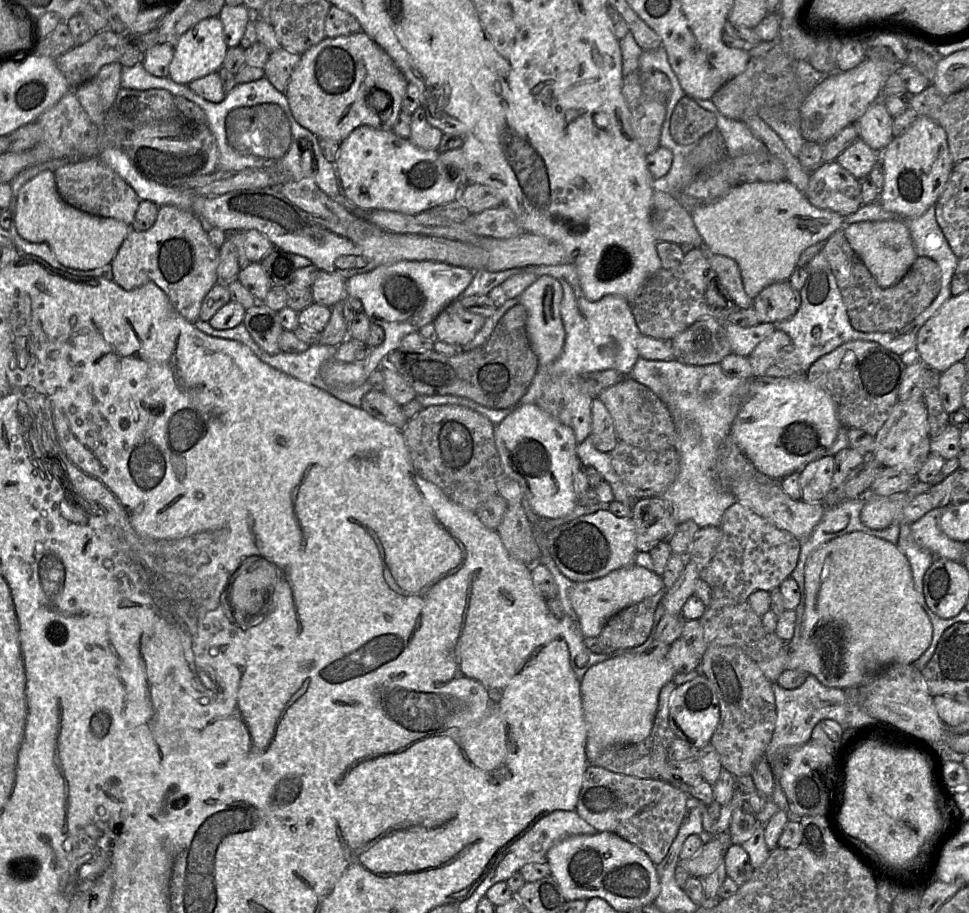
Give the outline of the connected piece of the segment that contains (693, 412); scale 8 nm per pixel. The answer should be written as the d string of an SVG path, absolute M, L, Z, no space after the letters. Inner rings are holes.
M641 357L638 358L628 376L651 389L661 399L668 408L676 427L676 450L680 456L680 468L676 479L660 498L669 503L678 525L692 520L699 528L719 527L726 509L738 501L731 490L724 488L717 481L711 470L711 461L714 460L720 445L731 432L732 423L748 395L749 379L727 376L719 363L695 366L677 360L647 360Z

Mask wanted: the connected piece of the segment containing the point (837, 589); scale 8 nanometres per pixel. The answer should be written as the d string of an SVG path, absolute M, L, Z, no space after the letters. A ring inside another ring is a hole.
M851 532L834 538L816 548L809 555L805 566L805 612L802 617L801 630L795 650L784 650L787 655L786 670L803 670L814 675L826 687L845 690L858 688L876 673L891 664L912 664L929 647L932 639L932 624L925 610L917 601L912 571L905 555L898 547L886 540L865 532Z

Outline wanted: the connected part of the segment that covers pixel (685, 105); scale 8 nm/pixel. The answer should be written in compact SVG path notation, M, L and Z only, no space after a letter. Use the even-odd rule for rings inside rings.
M689 95L680 99L671 117L671 134L680 144L695 143L716 126L716 116Z

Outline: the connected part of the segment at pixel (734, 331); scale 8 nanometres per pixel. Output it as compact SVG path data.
M726 321L723 325L732 352L741 356L749 356L762 340L775 331L772 323L758 323L755 326L741 327Z

